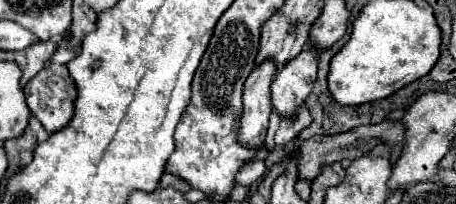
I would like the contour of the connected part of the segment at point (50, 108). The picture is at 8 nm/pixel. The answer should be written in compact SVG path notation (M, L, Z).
M68 32L68 38L62 40L62 44L54 52L54 56L44 64L44 68L24 88L26 102L28 102L28 108L32 110L32 116L40 120L40 124L44 126L44 130L48 134L54 134L54 132L66 128L74 116L78 88L76 88L76 84L68 72L68 62L74 60L76 56L78 56L78 48L70 46L70 32Z

